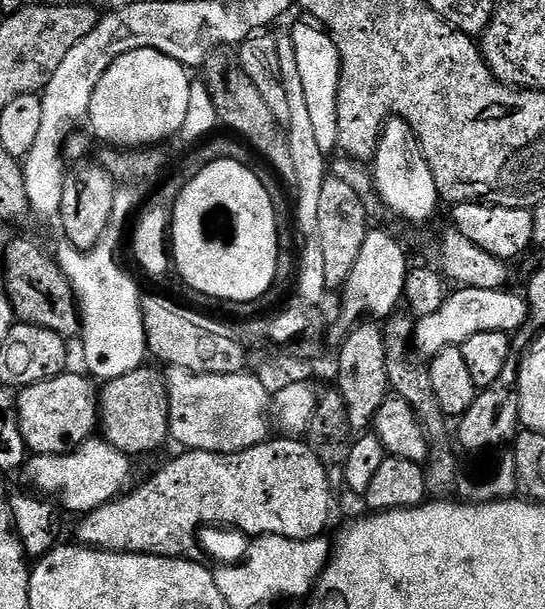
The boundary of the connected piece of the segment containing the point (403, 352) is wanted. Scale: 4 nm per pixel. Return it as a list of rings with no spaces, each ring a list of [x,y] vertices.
[[[394,314],[384,321],[383,331],[387,346],[387,374],[389,387],[396,395],[402,396],[415,410],[429,438],[429,459],[424,465],[427,493],[433,498],[449,498],[458,491],[457,456],[454,441],[451,439],[451,428],[448,428],[447,417],[441,413],[439,402],[435,398],[435,390],[431,390],[431,378],[428,367],[424,363],[416,364],[411,351],[415,320],[412,315]]]

